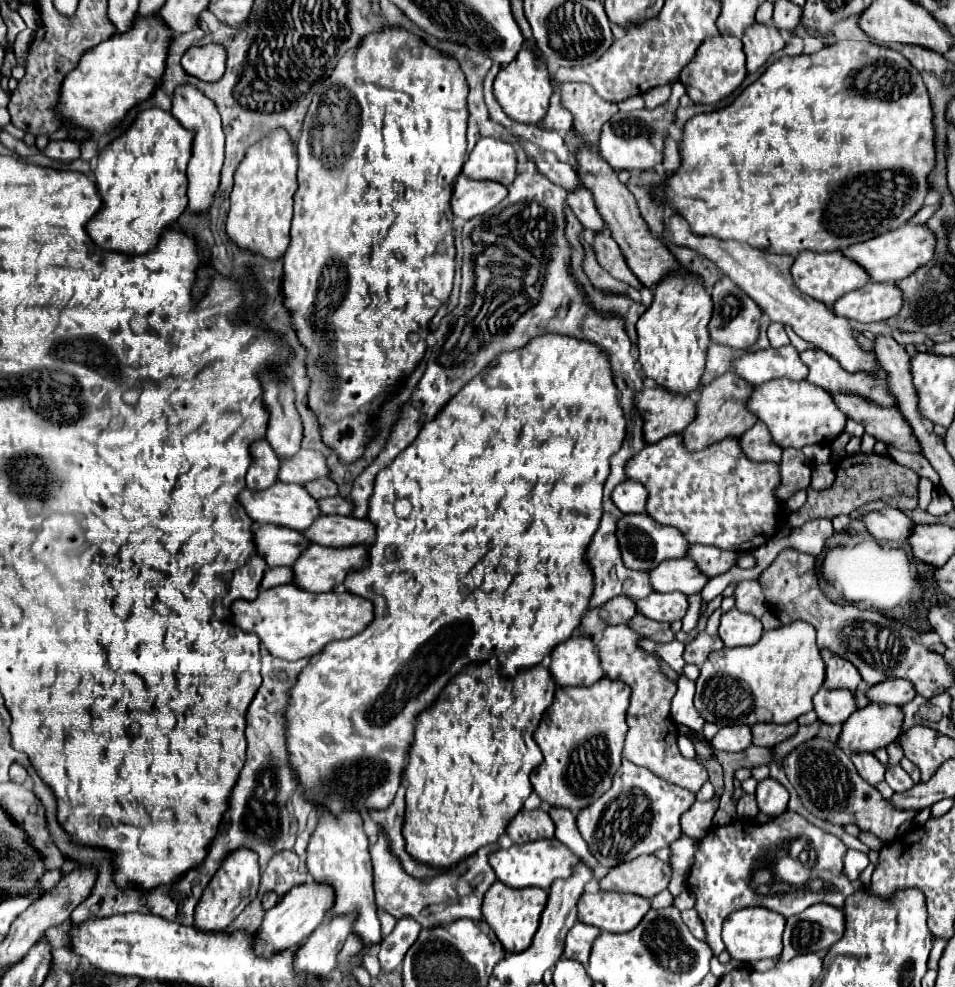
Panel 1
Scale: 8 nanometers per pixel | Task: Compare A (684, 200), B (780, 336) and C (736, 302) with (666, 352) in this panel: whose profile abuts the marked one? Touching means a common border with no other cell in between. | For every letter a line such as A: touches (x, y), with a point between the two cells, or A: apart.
A: apart
B: apart
C: touches (710, 316)

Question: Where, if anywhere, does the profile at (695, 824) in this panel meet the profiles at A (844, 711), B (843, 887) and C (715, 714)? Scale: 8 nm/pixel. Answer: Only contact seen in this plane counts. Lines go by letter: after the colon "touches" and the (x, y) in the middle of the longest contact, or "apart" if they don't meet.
A: apart
B: touches (706, 834)
C: apart

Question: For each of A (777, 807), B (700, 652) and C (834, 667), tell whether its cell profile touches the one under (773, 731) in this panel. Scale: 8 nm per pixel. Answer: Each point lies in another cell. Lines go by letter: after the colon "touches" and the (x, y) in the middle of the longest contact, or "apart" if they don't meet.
A: apart
B: apart
C: apart

